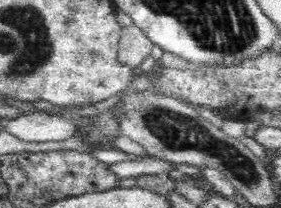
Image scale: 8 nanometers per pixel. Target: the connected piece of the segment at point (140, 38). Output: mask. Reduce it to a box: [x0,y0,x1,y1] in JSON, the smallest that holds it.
[117,24,154,68]

